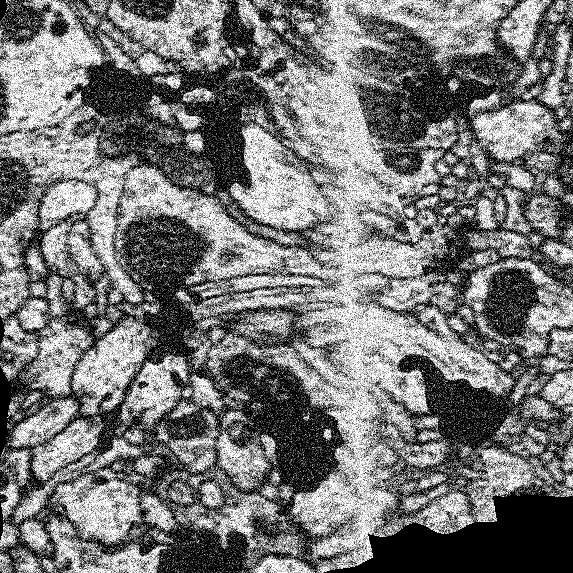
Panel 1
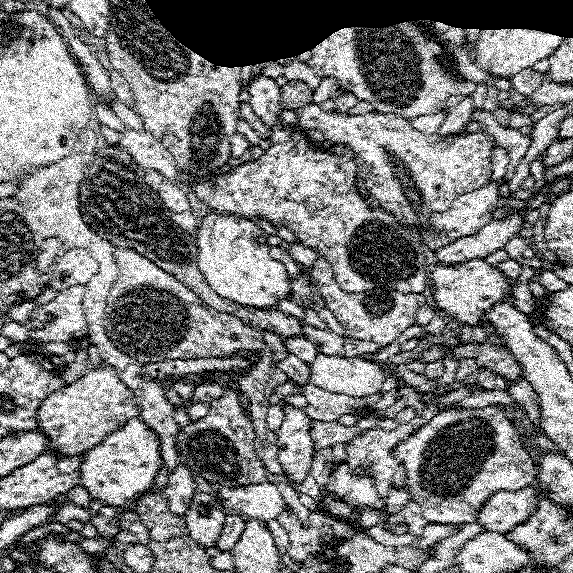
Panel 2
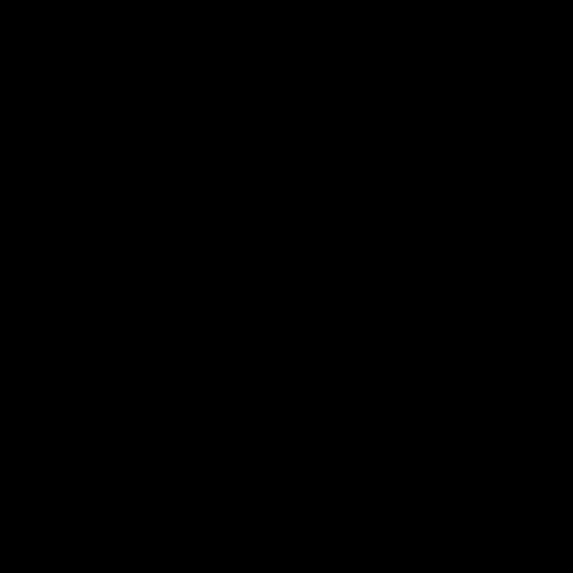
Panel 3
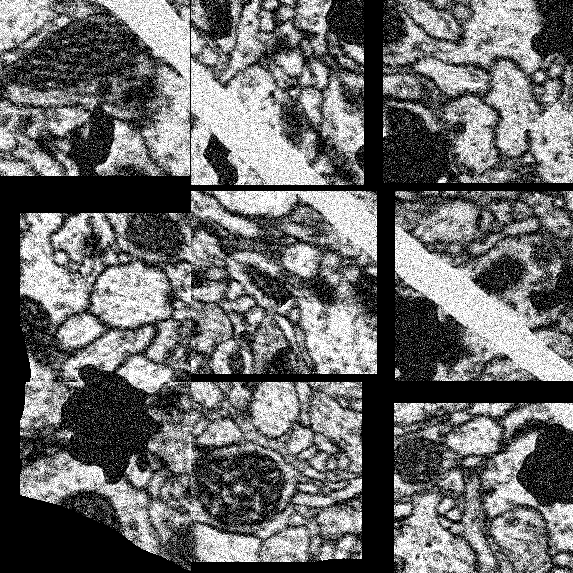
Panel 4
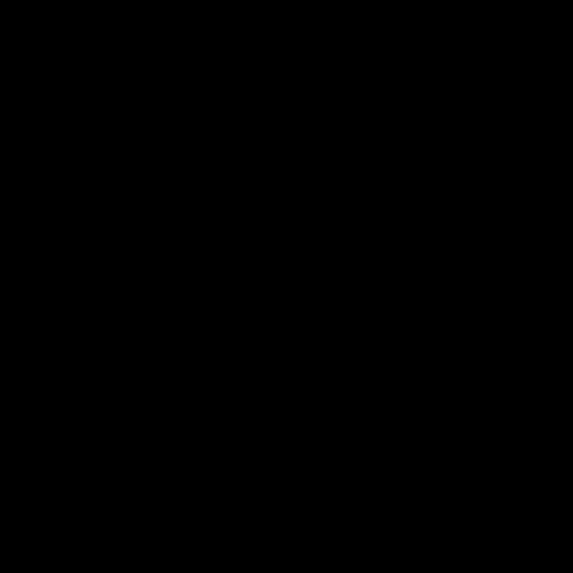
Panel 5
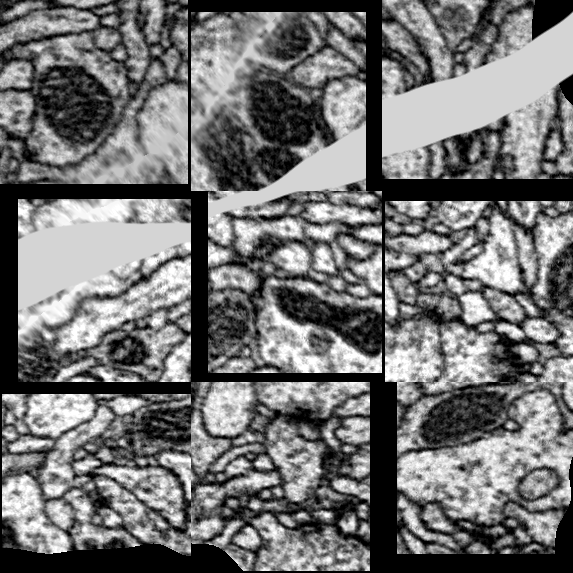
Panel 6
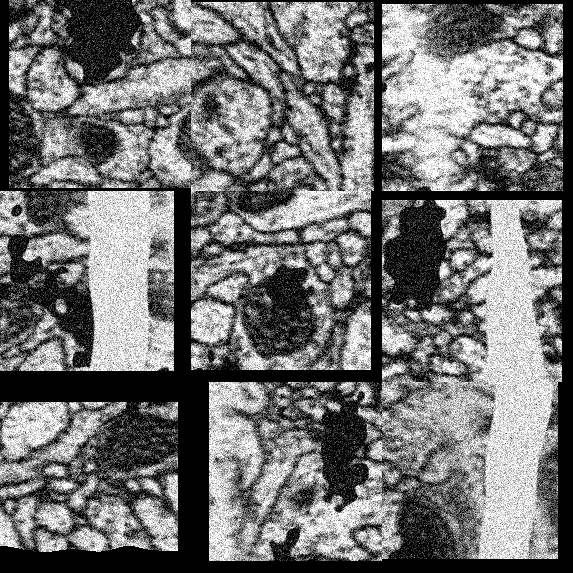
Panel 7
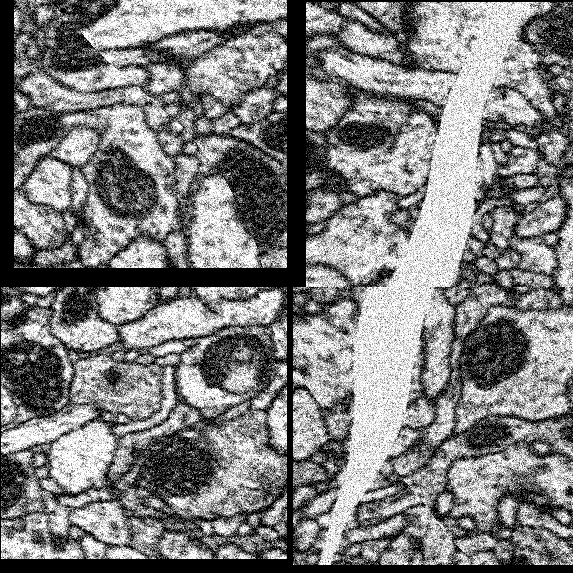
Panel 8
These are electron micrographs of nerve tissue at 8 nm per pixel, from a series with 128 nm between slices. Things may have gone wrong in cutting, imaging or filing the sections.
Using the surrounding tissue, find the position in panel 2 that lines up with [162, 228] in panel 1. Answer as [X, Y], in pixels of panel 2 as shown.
[151, 297]

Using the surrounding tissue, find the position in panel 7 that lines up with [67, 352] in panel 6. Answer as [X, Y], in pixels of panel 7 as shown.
[49, 144]

